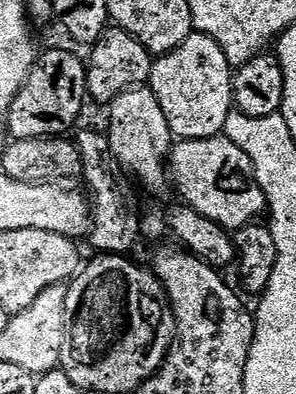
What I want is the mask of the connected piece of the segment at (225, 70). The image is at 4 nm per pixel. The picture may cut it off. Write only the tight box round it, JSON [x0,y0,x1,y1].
[147,31,233,140]

